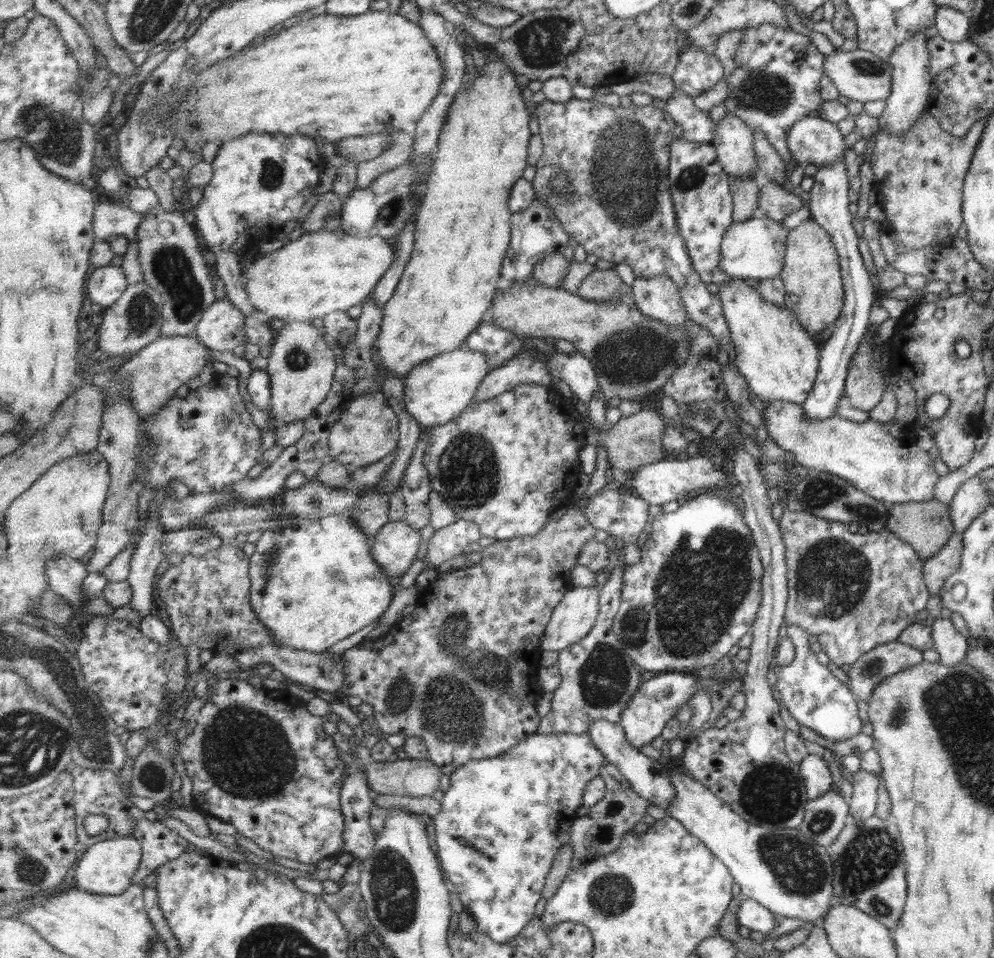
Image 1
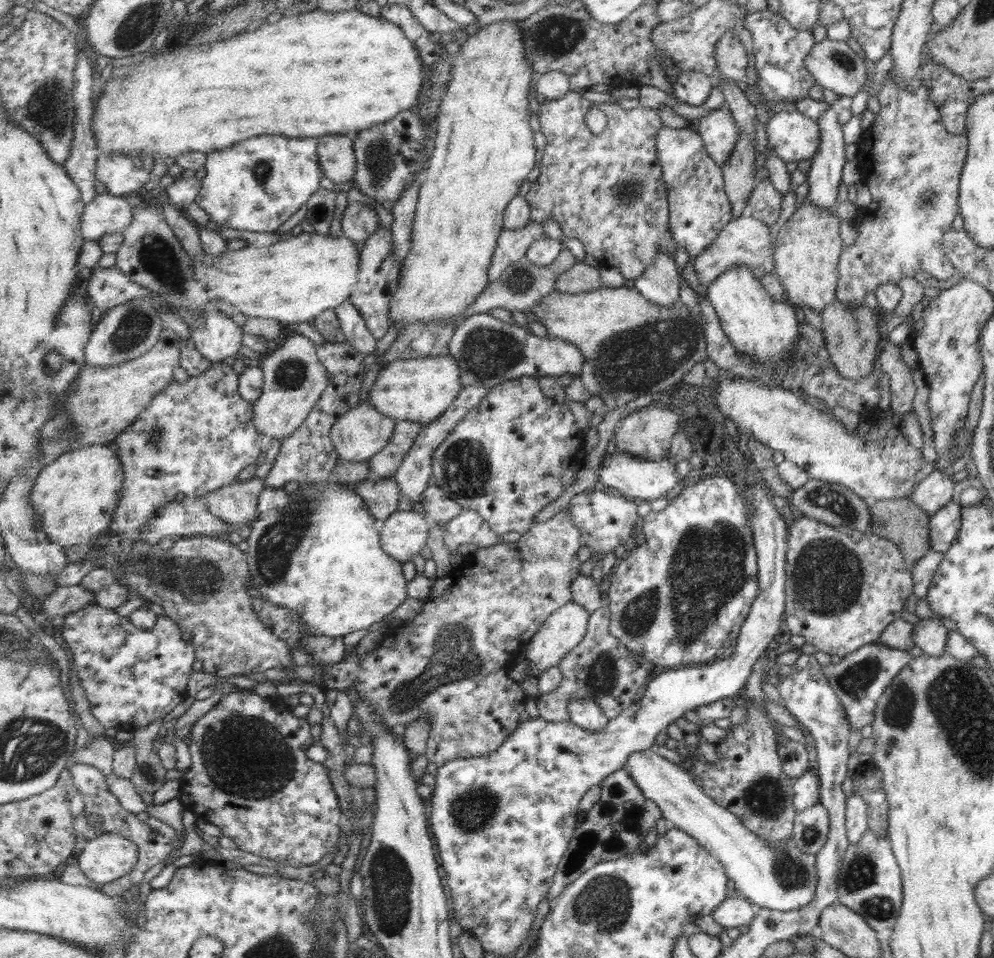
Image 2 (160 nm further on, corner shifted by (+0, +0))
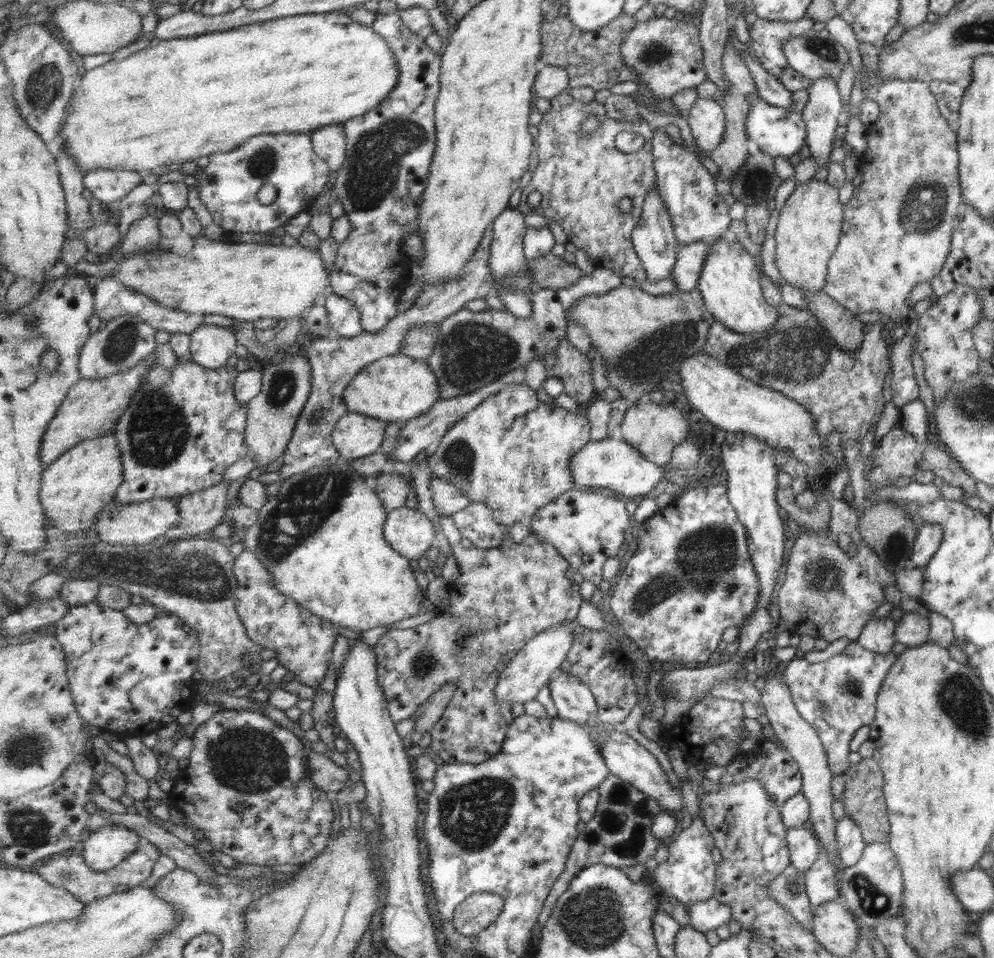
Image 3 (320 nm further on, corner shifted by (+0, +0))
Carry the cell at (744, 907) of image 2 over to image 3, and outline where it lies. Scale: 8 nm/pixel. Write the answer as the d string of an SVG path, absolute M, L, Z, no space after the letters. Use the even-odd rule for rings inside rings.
M714 896L706 901L695 902L687 908L690 914L690 925L703 933L727 924L733 916L729 907L717 902Z

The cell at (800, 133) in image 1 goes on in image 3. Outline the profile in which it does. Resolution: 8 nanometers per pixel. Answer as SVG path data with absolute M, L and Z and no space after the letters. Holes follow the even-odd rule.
M757 99L744 120L745 134L765 155L789 158L804 144L805 127L799 112Z

